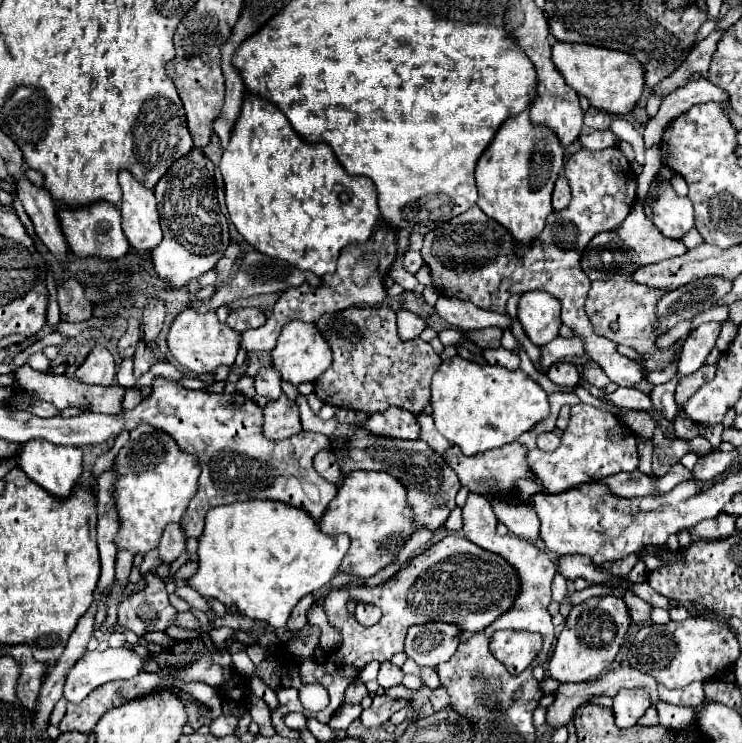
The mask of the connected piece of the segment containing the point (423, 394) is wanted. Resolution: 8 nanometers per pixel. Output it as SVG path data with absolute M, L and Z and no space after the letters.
M349 307L337 313L325 313L317 323L319 333L327 339L333 363L331 369L327 369L315 385L315 395L329 405L335 405L339 409L353 409L353 411L365 411L365 413L377 413L385 411L389 407L403 407L411 413L421 413L429 405L429 385L433 373L441 365L441 357L433 351L433 347L421 339L415 341L401 341L397 335L395 315L391 307Z

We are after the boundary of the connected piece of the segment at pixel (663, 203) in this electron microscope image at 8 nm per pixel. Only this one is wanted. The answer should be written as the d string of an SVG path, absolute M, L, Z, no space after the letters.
M661 165L661 169L657 171L651 187L655 187L655 181L659 181L657 185L657 199L651 207L653 213L653 223L655 227L673 239L681 239L683 233L687 233L693 227L693 205L689 201L689 197L681 197L673 191L671 187L671 177L673 171L667 165Z

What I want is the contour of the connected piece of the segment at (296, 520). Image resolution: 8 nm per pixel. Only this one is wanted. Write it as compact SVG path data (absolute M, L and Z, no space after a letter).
M237 501L233 505L213 507L207 513L205 529L199 537L197 573L187 579L187 585L207 601L217 599L227 609L235 607L239 615L267 621L269 627L273 627L277 633L285 633L287 619L297 601L327 585L337 575L339 563L349 549L347 535L331 537L317 529L317 521L313 521L307 511L279 501Z

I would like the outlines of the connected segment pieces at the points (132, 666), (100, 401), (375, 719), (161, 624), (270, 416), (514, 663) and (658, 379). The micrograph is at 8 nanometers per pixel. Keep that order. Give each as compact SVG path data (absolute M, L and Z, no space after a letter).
M127 647L107 651L87 651L67 673L63 697L69 703L81 703L93 689L113 679L131 679L143 669L141 657Z
M21 365L13 371L15 381L19 383L21 389L25 389L31 395L37 395L43 401L51 401L57 409L65 407L83 407L91 413L109 413L109 415L119 415L123 411L123 395L125 387L121 385L111 385L111 387L95 387L95 385L83 385L77 379L69 379L65 375L47 375L41 371L31 369L29 365Z
M375 695L373 697L373 705L369 709L363 709L361 713L361 723L365 727L381 727L383 723L389 721L389 717L407 707L409 699L393 699L389 695Z
M147 573L147 587L133 593L119 605L117 623L131 629L135 635L145 635L149 631L165 631L175 621L175 609L169 603L165 581L155 573Z
M281 395L281 399L277 401L269 401L263 413L265 413L263 435L271 441L281 441L301 431L299 409L285 395Z
M495 631L491 637L491 653L511 675L525 671L543 647L539 633L529 631Z
M671 365L671 367L663 369L663 371L649 373L649 375L647 375L647 379L649 379L651 383L655 383L655 385L659 385L659 383L665 383L665 381L671 381L673 377L675 377L675 365Z

